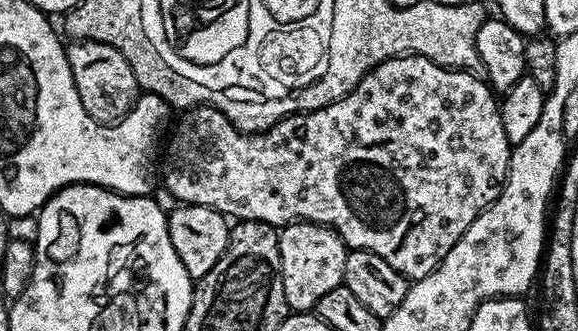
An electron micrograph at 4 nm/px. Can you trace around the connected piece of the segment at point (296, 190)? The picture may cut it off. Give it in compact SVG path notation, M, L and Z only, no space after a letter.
M396 56L387 62L383 62L379 66L375 66L372 70L361 79L345 95L335 102L331 102L327 106L323 106L314 112L296 112L294 116L284 116L278 124L270 124L269 129L265 132L243 132L240 128L230 122L220 110L208 106L193 107L180 113L181 121L177 124L177 129L173 132L173 137L169 140L169 145L164 145L163 148L163 164L165 160L165 180L163 186L173 195L174 201L182 204L202 204L208 208L214 208L216 212L221 213L226 218L232 218L234 221L240 222L243 220L258 220L264 224L272 224L274 226L284 226L294 222L308 222L310 224L324 224L326 228L331 228L341 236L341 240L350 249L360 250L363 252L374 252L379 254L379 258L383 258L383 262L387 262L391 266L395 266L395 270L399 270L399 274L403 274L410 281L422 280L427 274L431 274L440 265L441 260L451 250L451 246L455 246L455 242L459 242L459 238L463 238L463 234L467 230L467 226L471 226L471 222L475 222L475 218L479 218L479 214L483 209L491 207L497 200L497 195L501 192L501 186L505 182L505 175L509 169L509 153L511 145L507 134L503 130L501 122L501 111L499 109L499 100L495 95L492 87L482 77L473 76L469 72L463 72L459 68L445 68L442 64L437 64L433 60L427 59L425 56Z

